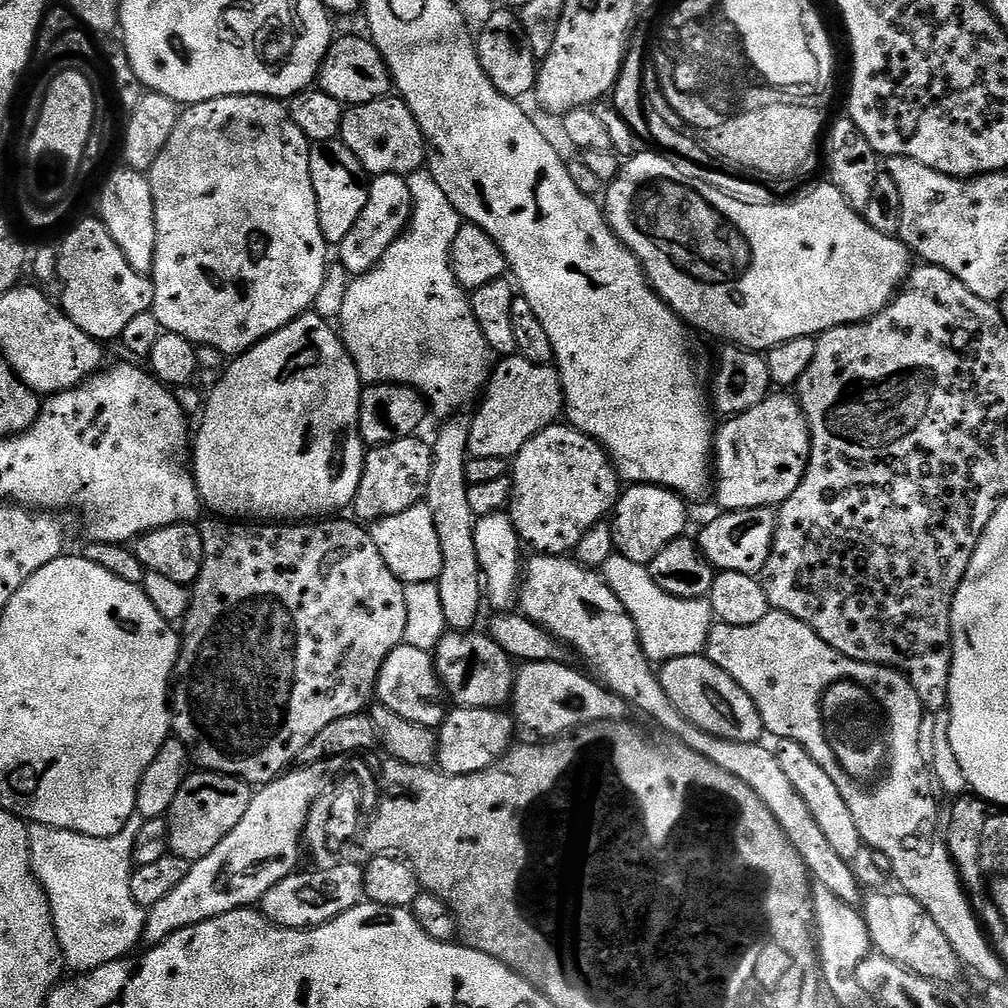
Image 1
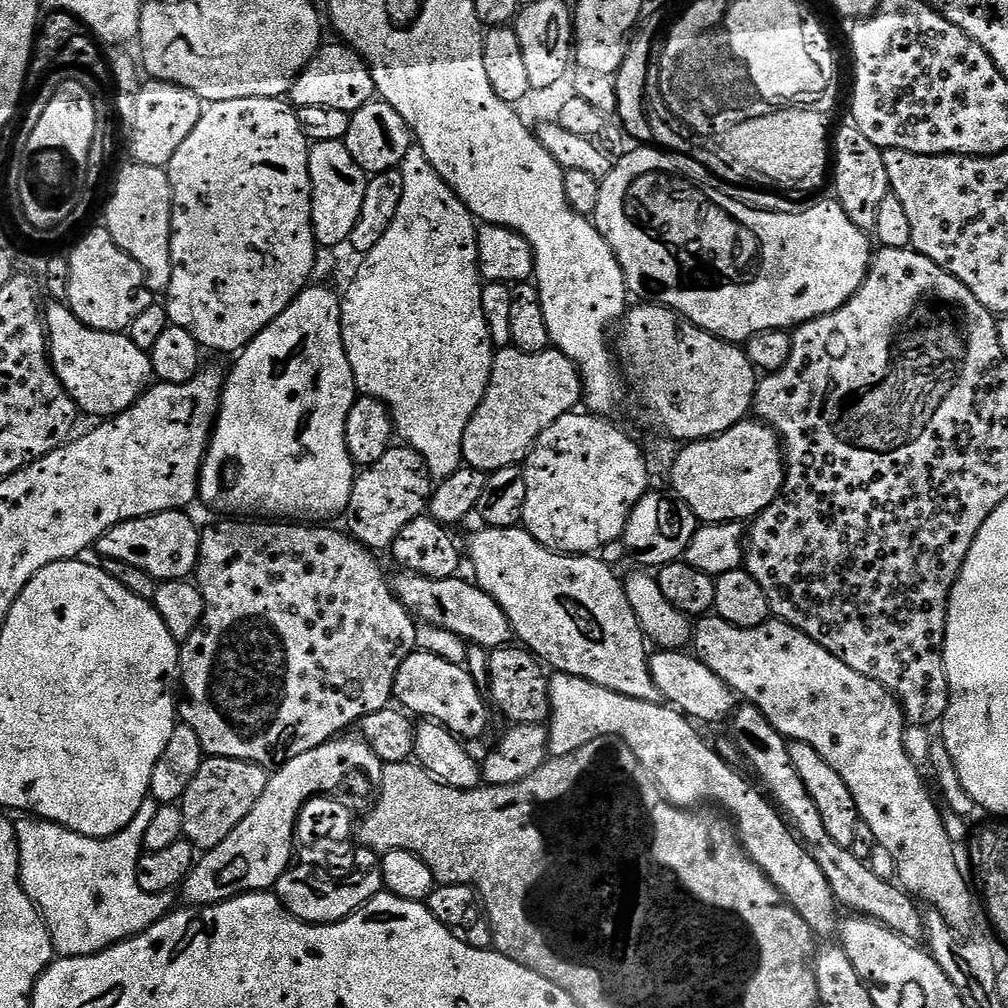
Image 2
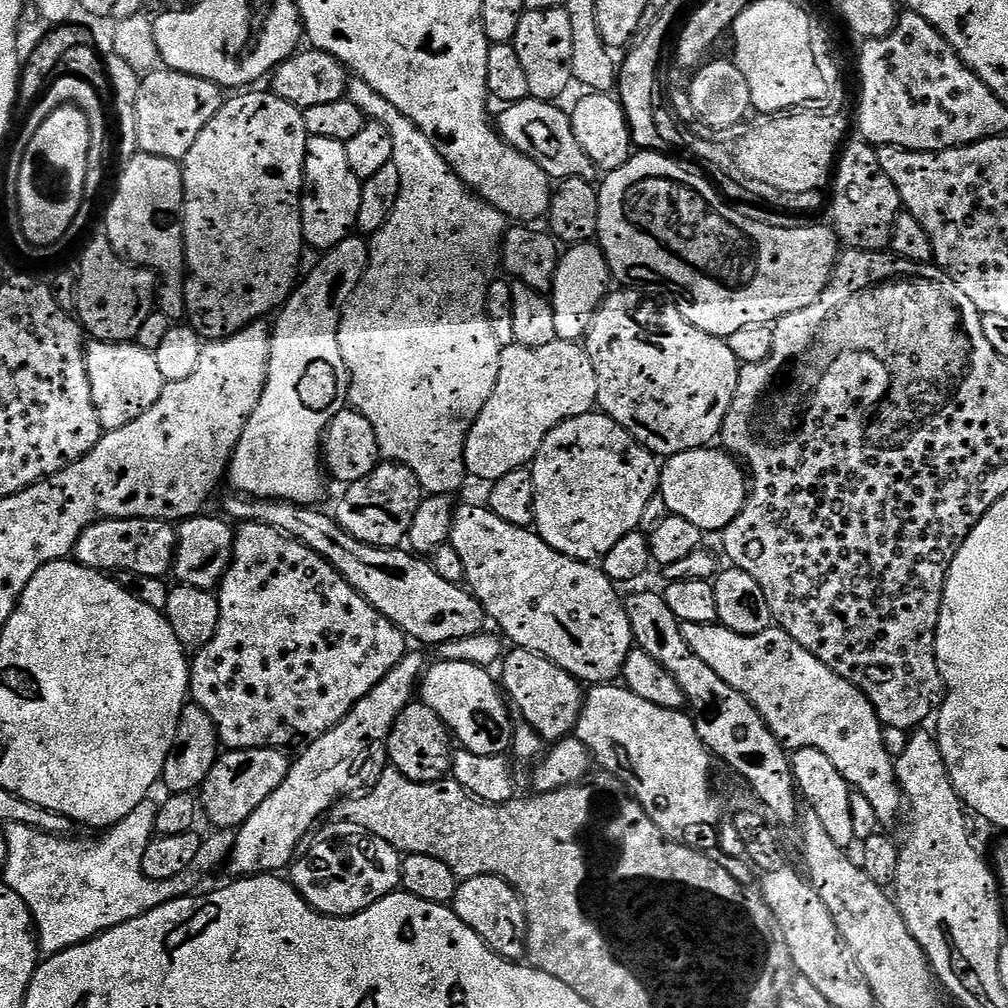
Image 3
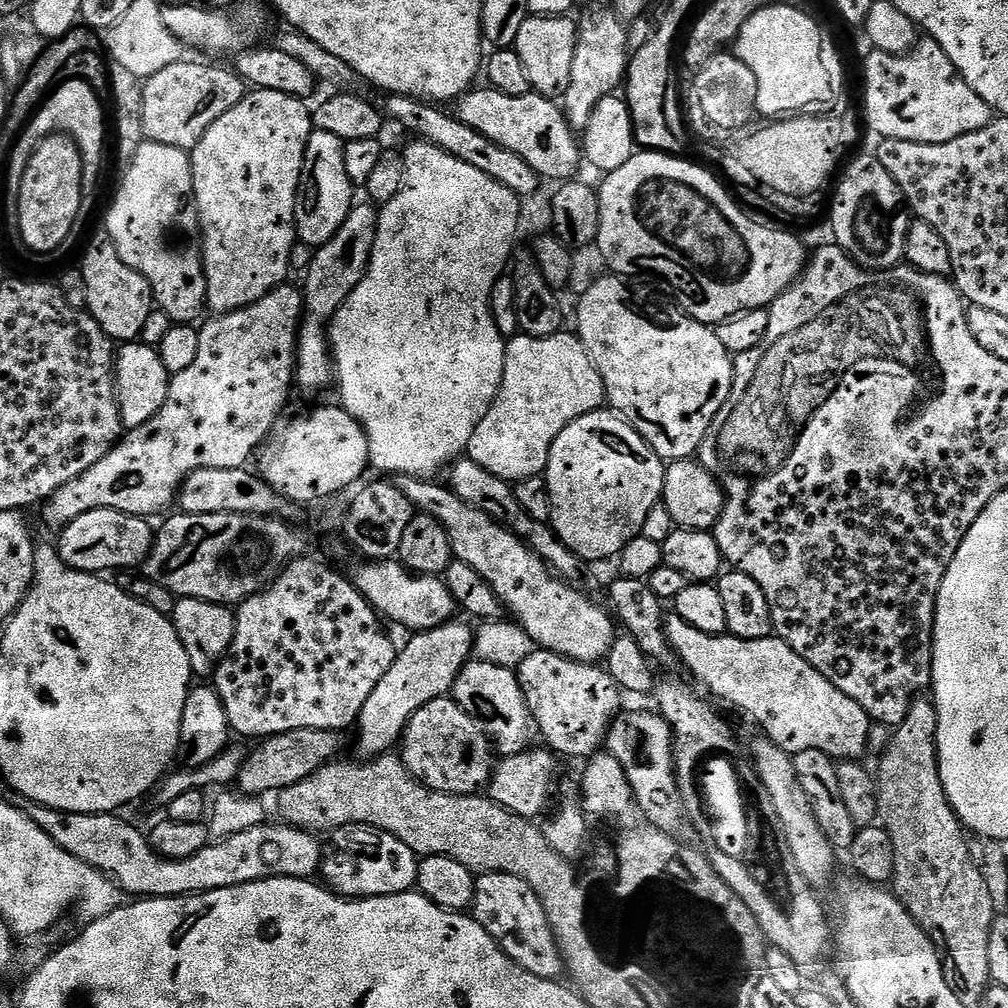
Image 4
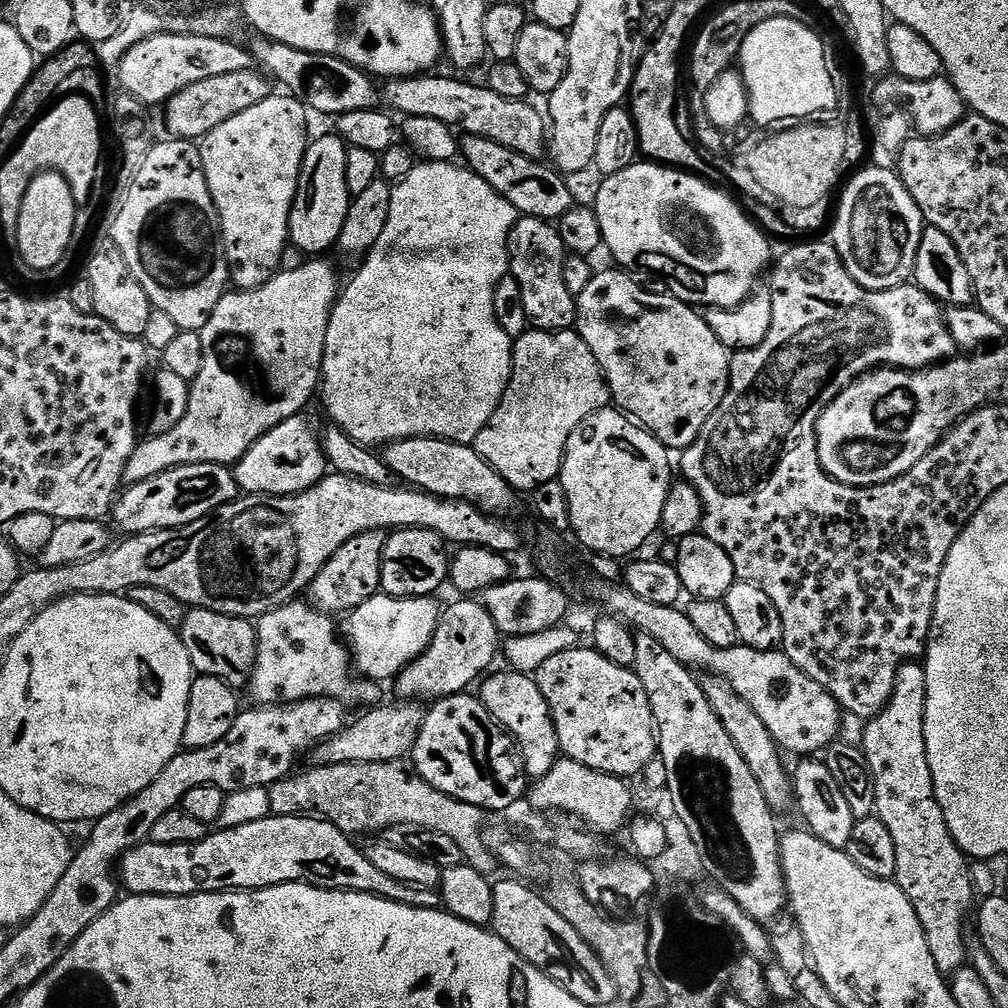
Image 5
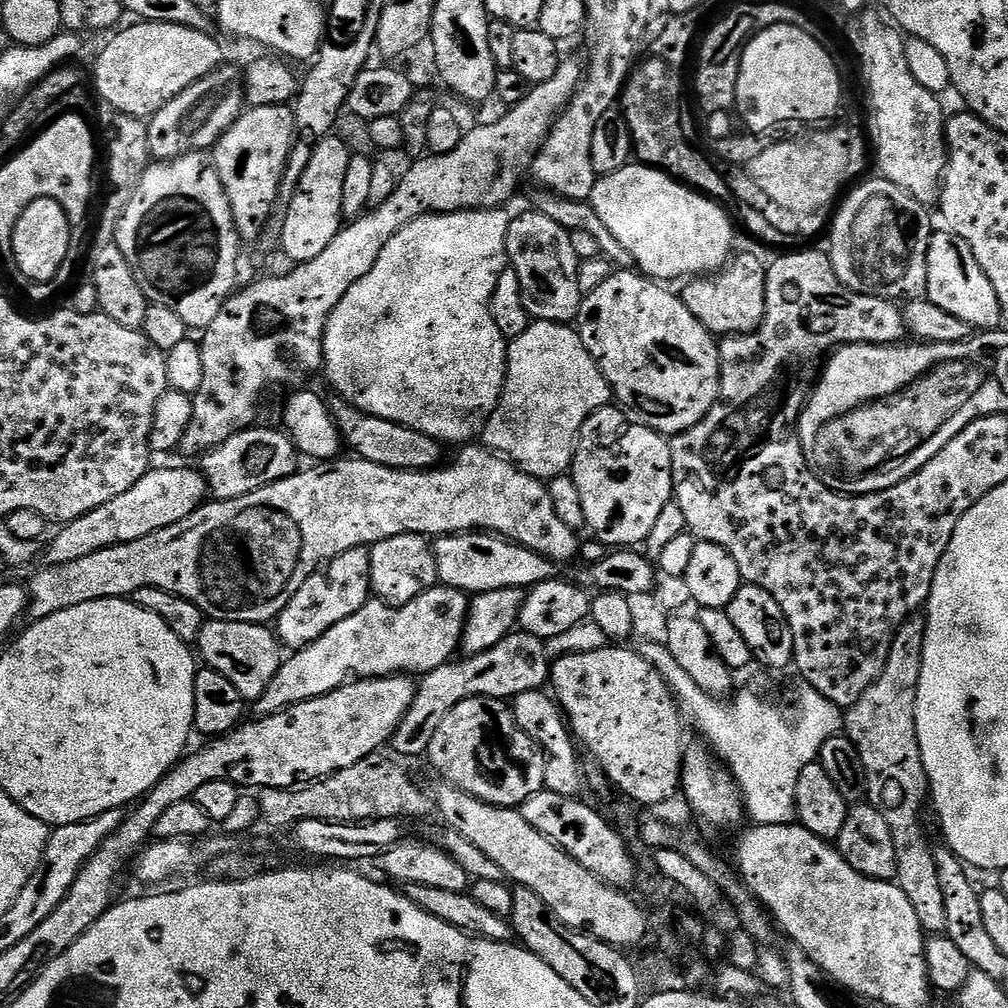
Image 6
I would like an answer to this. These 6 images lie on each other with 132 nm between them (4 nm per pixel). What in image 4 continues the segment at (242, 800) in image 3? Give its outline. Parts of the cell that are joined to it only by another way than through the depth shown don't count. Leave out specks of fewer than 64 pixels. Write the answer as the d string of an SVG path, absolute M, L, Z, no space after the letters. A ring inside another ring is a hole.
M294 730L281 736L269 736L263 741L261 748L256 748L253 752L249 751L244 757L242 770L236 775L235 787L240 787L248 796L264 796L267 792L279 794L283 788L294 786L306 778L310 778L318 769L333 763L340 752L341 733L327 732L326 730Z

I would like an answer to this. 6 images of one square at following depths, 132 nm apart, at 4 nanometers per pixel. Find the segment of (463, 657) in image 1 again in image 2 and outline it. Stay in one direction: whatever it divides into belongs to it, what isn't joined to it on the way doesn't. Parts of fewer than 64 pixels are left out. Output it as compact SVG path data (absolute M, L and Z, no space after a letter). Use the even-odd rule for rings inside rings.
M512 644L491 649L489 656L486 692L494 708L496 703L497 710L513 725L544 724L550 710L550 694L548 693L550 676L545 665L527 648Z

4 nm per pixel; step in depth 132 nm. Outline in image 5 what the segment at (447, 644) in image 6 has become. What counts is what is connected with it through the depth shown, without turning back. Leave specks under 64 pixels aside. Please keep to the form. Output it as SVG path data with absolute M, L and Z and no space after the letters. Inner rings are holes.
M377 594L372 596L362 606L358 606L347 617L348 636L346 643L352 653L352 663L355 671L361 677L377 682L395 681L404 669L410 667L418 657L430 646L434 634L442 619L442 604L432 596L412 596L409 600L399 600L396 596Z

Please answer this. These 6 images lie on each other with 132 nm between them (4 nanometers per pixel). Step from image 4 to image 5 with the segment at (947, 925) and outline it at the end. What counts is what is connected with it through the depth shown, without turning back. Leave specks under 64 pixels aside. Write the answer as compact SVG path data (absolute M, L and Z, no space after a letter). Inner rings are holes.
M904 662L896 669L896 680L892 684L892 696L889 697L888 703L875 713L867 721L868 724L864 728L864 744L862 743L862 751L865 762L868 764L869 774L872 776L874 798L876 799L876 809L874 815L886 826L886 830L890 830L890 838L894 842L894 854L896 855L896 874L894 882L902 890L902 894L906 894L906 898L910 898L910 906L914 906L914 914L918 918L918 922L922 922L922 930L926 934L926 942L930 946L930 954L934 954L934 962L939 966L941 972L951 974L956 972L966 964L966 948L964 952L964 919L969 919L970 913L974 908L974 900L972 904L972 880L968 877L968 864L960 847L954 842L954 838L950 834L950 830L944 821L944 815L940 809L940 804L936 801L936 791L934 790L934 782L930 774L930 766L928 765L928 755L924 746L924 670L923 667L917 666L915 663Z

